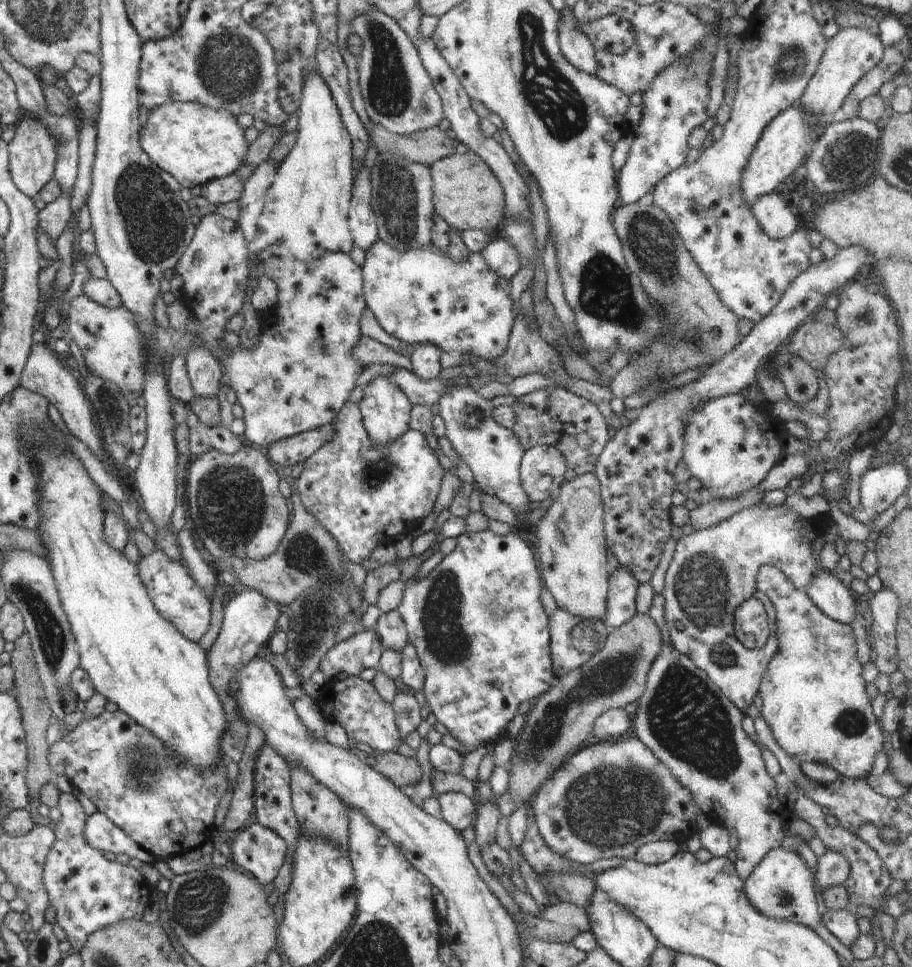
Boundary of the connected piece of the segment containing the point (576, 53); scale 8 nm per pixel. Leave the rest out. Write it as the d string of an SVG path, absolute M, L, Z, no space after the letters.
M570 7L559 12L557 31L561 53L578 70L582 69L586 74L595 75L597 71L595 48L575 22L575 16Z

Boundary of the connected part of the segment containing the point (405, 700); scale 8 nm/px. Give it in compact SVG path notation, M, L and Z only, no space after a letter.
M397 688L391 705L395 712L395 721L402 740L413 730L424 728L423 719L420 717L421 705L415 695Z

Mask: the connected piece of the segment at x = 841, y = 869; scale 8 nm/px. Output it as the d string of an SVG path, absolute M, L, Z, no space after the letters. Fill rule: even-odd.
M828 849L826 854L817 857L816 878L818 890L824 892L834 885L843 885L850 872L850 865L843 854Z

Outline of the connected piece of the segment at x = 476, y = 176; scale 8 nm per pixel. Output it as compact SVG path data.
M475 152L454 153L429 166L433 180L433 210L455 229L498 232L505 219L505 194L490 167Z

